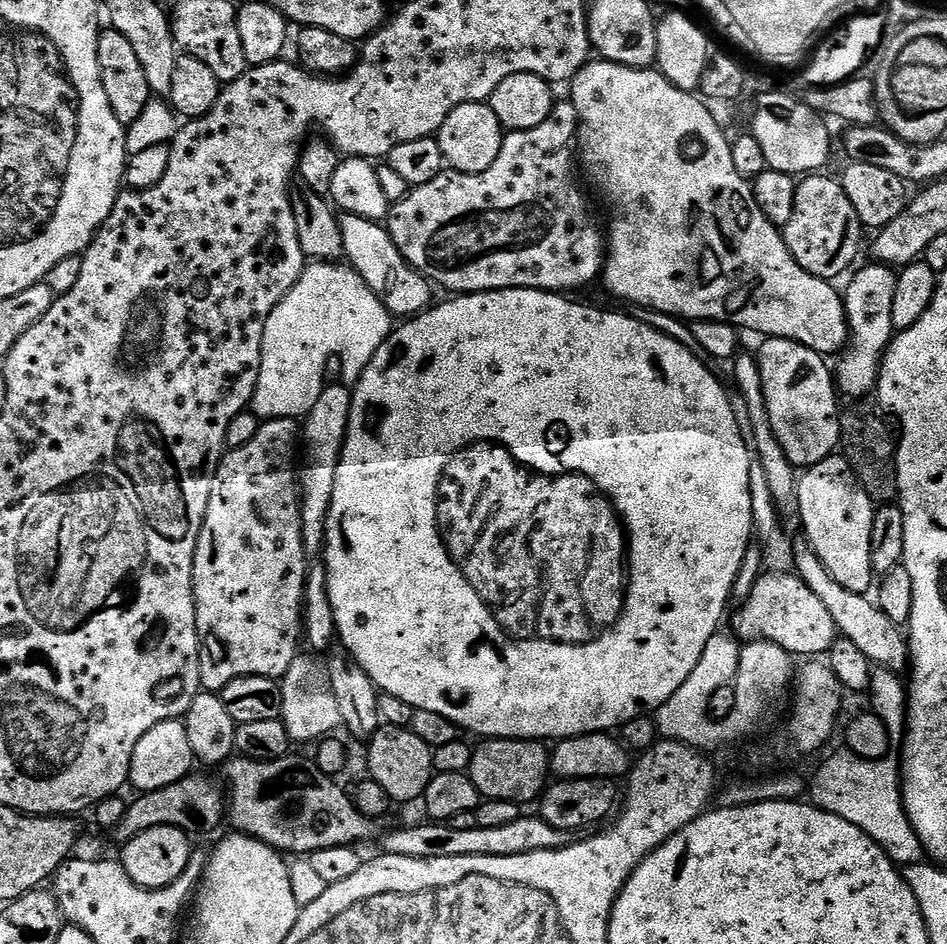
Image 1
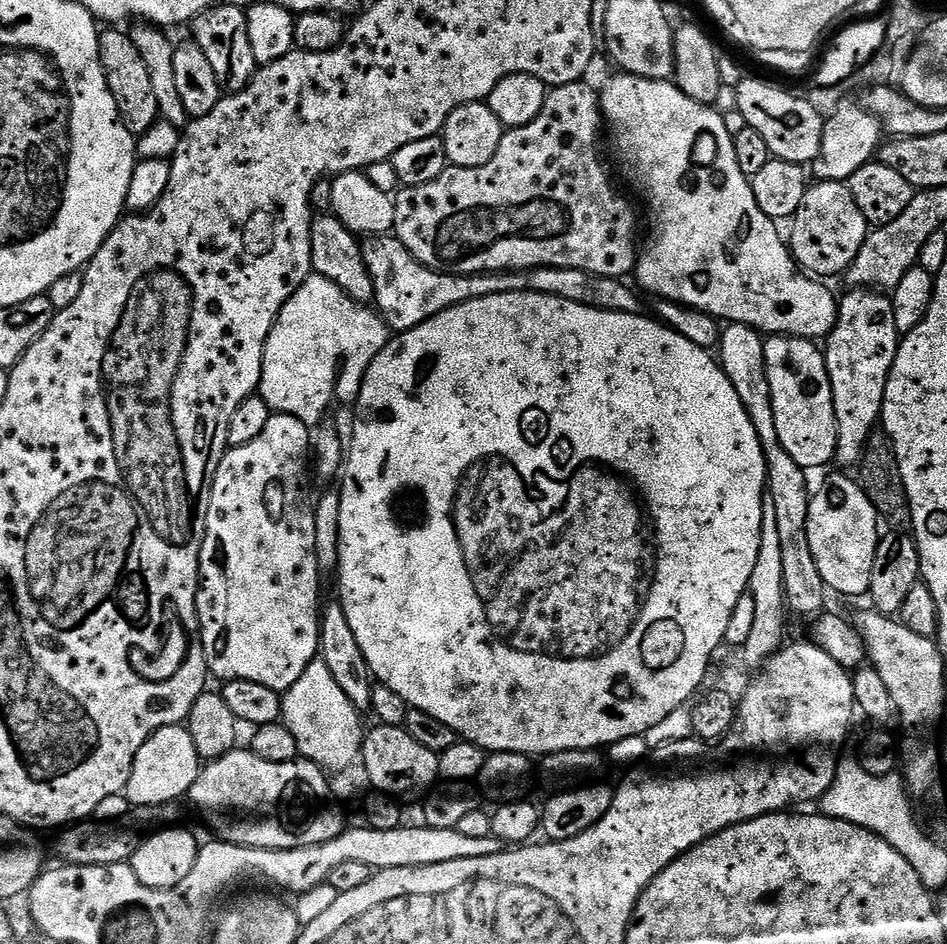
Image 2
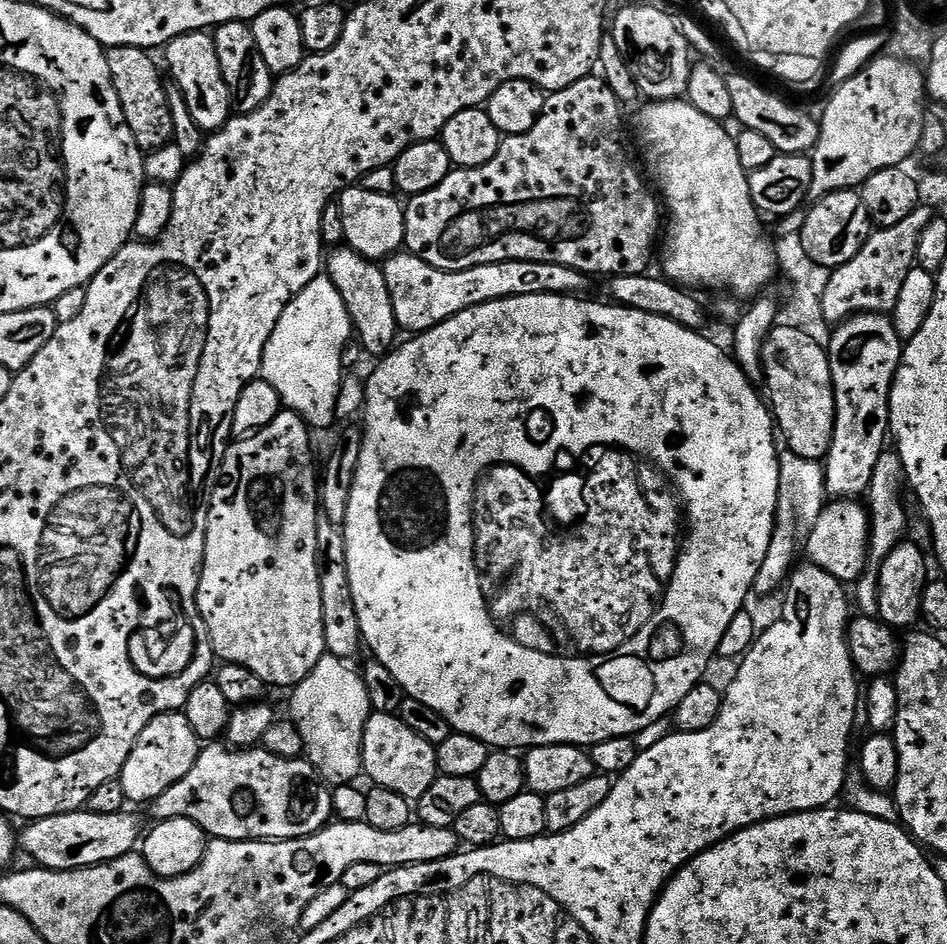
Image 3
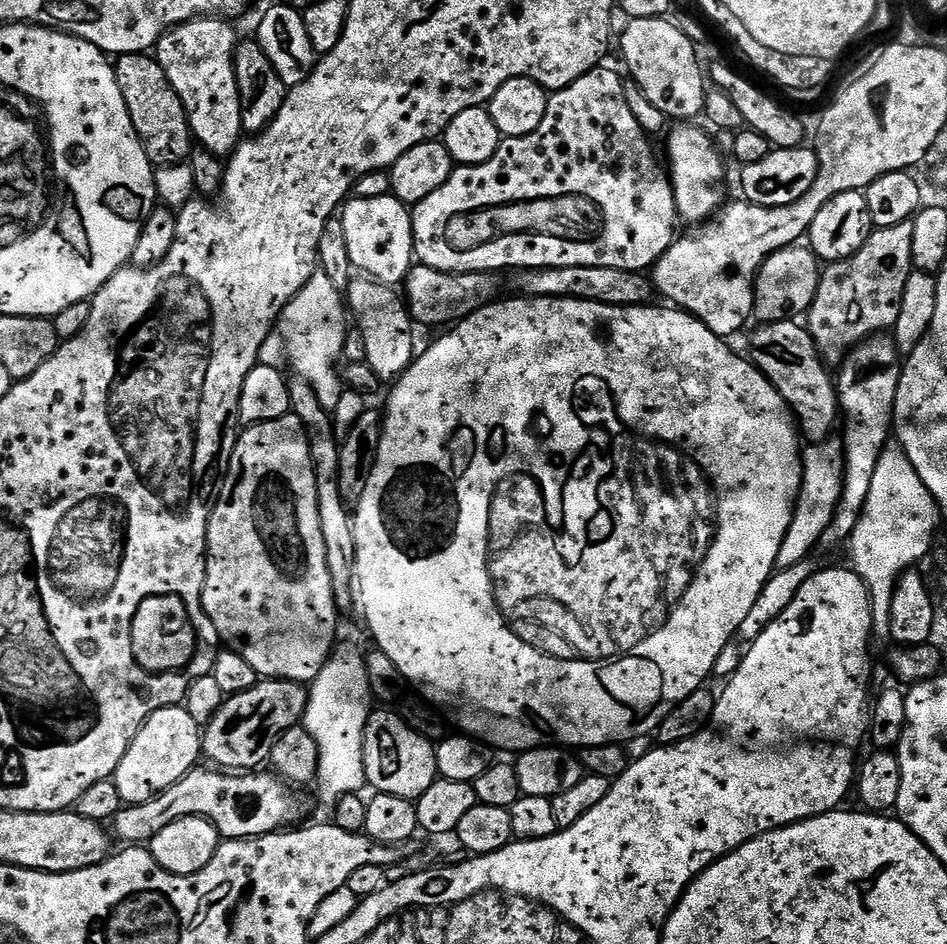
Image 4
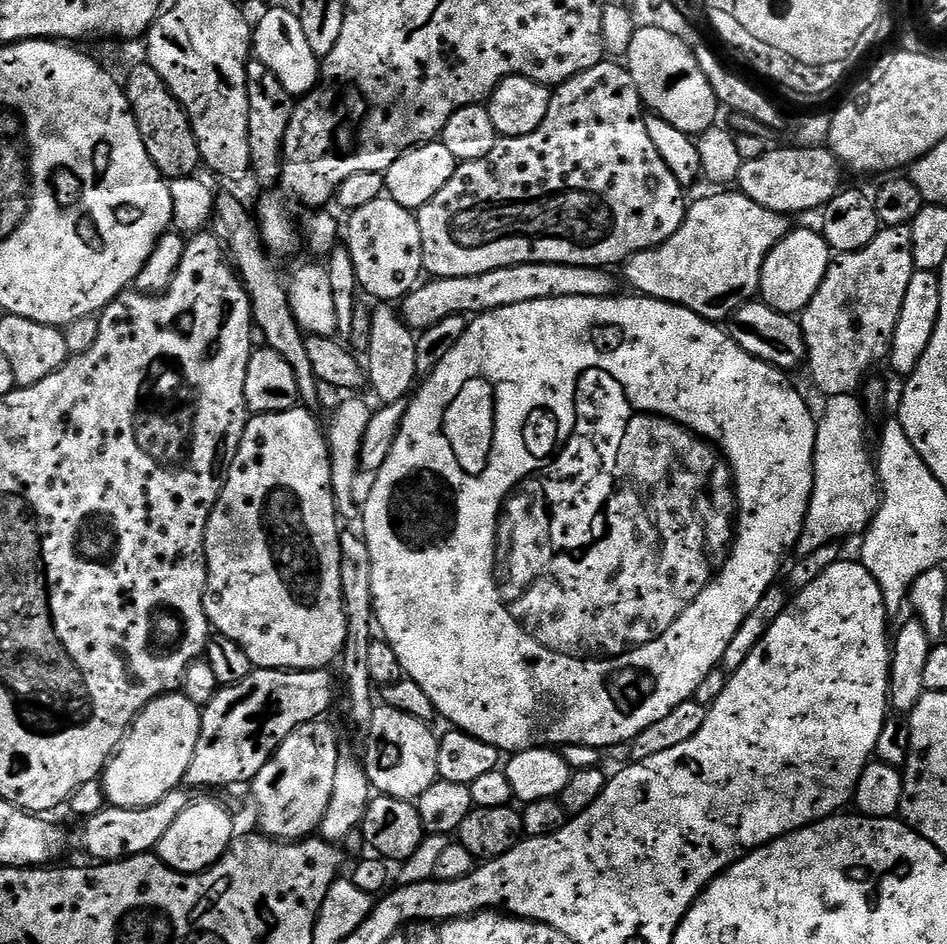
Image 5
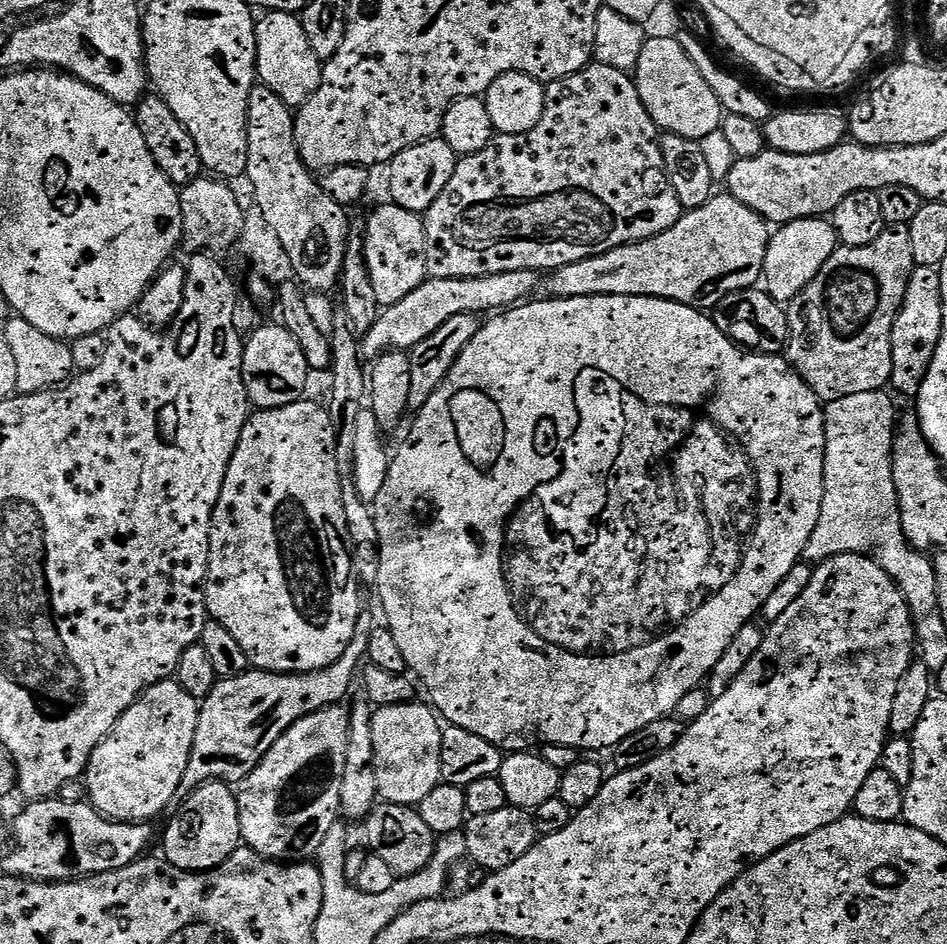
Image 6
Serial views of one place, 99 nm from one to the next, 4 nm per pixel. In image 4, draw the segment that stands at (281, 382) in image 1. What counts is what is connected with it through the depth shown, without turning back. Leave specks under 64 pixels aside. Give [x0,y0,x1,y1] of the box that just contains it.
[266,270,350,413]

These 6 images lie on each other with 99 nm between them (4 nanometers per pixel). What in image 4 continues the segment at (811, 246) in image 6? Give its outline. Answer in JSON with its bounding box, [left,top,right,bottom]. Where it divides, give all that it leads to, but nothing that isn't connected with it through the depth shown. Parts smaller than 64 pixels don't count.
[753,246,821,324]

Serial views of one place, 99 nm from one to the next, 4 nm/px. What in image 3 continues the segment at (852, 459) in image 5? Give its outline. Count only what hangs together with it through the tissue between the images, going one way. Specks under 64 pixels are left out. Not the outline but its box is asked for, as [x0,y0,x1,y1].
[755,450,826,596]

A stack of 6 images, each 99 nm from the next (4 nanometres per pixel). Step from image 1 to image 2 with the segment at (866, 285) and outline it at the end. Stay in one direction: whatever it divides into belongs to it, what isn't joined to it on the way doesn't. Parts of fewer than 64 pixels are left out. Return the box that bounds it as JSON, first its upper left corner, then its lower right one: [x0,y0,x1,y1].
[824,288,902,467]

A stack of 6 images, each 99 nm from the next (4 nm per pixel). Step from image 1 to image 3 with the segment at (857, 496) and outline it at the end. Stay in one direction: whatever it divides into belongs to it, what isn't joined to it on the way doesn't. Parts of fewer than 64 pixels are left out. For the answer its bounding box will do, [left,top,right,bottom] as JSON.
[806,499,869,582]

